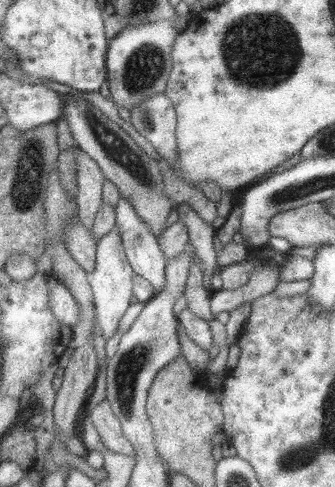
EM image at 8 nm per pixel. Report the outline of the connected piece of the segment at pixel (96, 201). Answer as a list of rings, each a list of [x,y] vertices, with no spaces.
[[[79,146],[77,148],[77,188],[78,192],[75,194],[75,203],[77,204],[77,214],[79,219],[87,226],[89,233],[91,232],[92,224],[94,224],[96,213],[103,204],[103,186],[105,183],[104,175],[98,166],[98,163],[86,152],[84,152]]]

